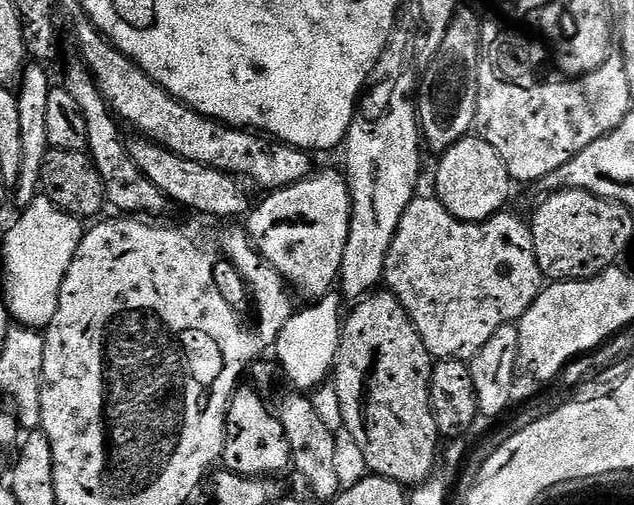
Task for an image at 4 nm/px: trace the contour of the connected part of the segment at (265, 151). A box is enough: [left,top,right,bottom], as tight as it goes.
[78,19,311,191]

